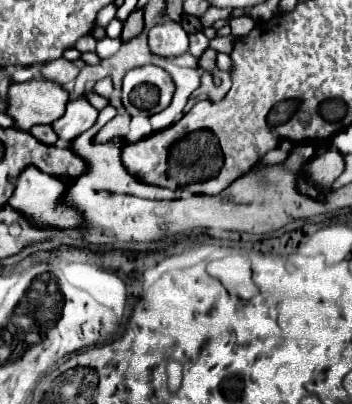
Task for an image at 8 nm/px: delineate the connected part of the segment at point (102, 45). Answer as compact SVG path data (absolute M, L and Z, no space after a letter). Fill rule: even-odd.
M103 38L97 42L97 52L99 52L99 58L109 58L113 52L117 52L119 48L123 46L123 40L121 38Z

